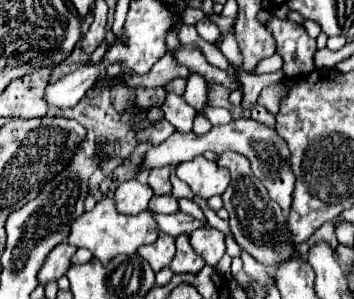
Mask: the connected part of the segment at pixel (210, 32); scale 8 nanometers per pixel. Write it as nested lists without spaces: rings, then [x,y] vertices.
[[[202,19],[202,21],[198,21],[196,23],[196,31],[198,31],[198,35],[204,39],[204,41],[208,41],[208,43],[212,43],[212,41],[216,41],[218,39],[218,35],[220,35],[220,31],[218,31],[218,27],[210,21],[210,19]]]

